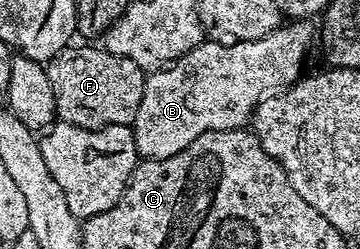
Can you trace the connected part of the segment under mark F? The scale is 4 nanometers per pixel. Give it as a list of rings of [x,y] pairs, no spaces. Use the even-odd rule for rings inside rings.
[[[68,45],[46,63],[49,84],[53,84],[56,115],[70,126],[79,126],[83,130],[131,126],[137,116],[137,108],[141,108],[145,72],[133,64],[133,60],[117,56],[98,45],[75,45]]]

